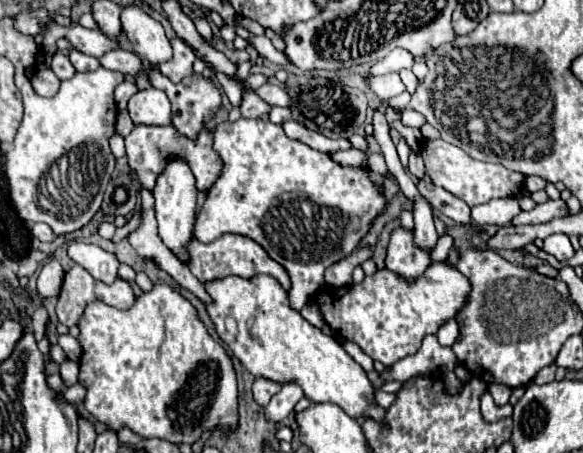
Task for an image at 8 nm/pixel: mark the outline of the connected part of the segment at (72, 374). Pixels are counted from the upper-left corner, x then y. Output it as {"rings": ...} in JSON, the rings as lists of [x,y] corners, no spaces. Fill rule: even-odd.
{"rings":[[[66,361],[60,365],[60,373],[62,373],[62,379],[64,383],[70,387],[78,381],[78,363],[76,361]]]}

